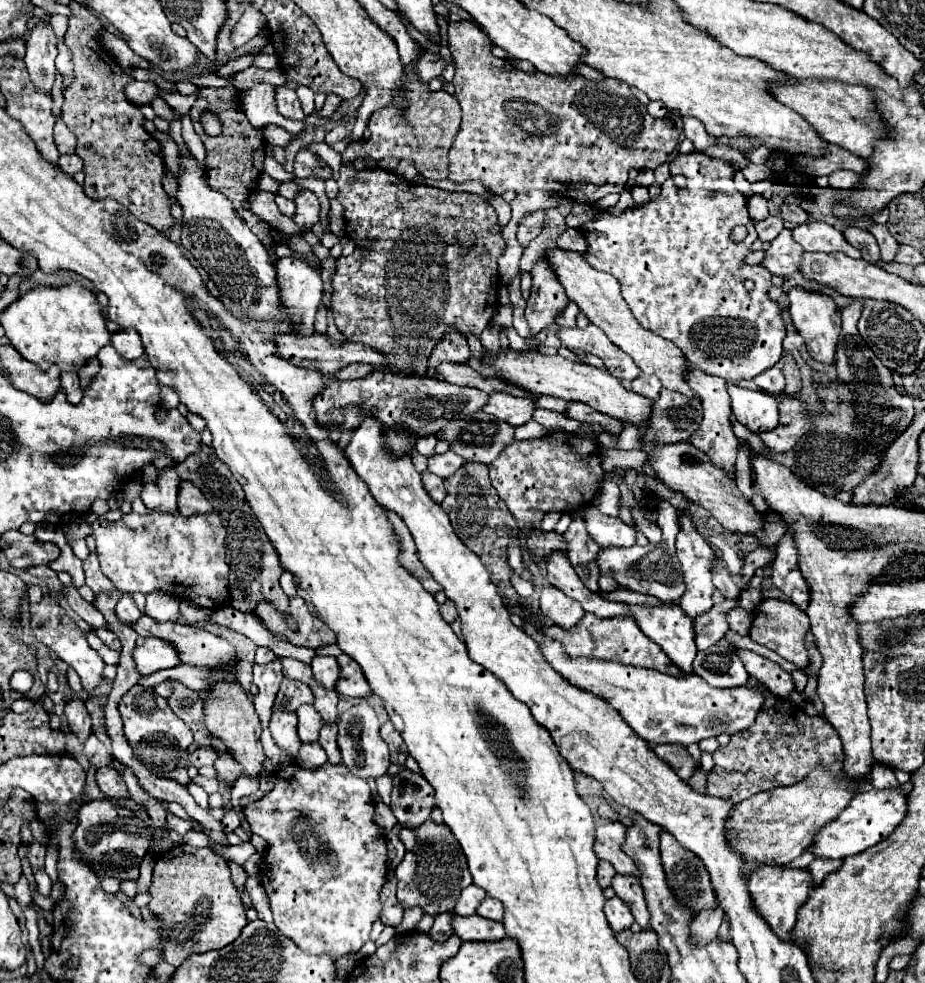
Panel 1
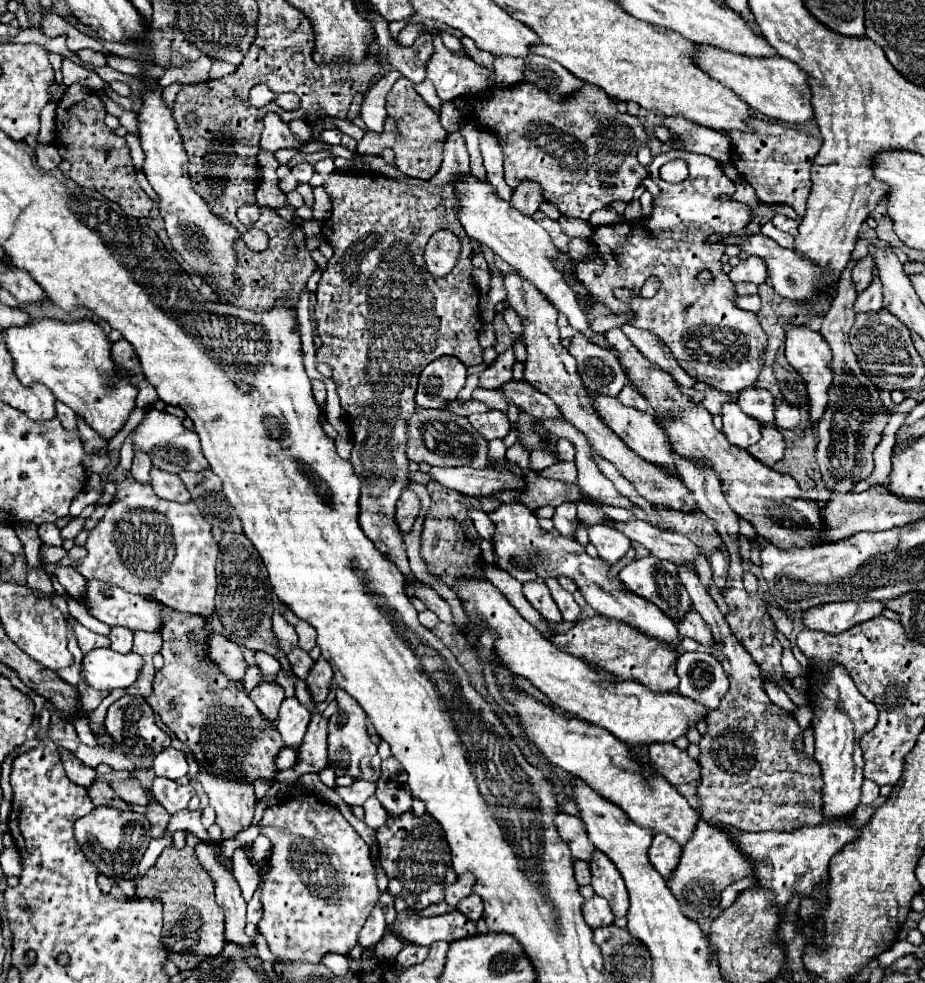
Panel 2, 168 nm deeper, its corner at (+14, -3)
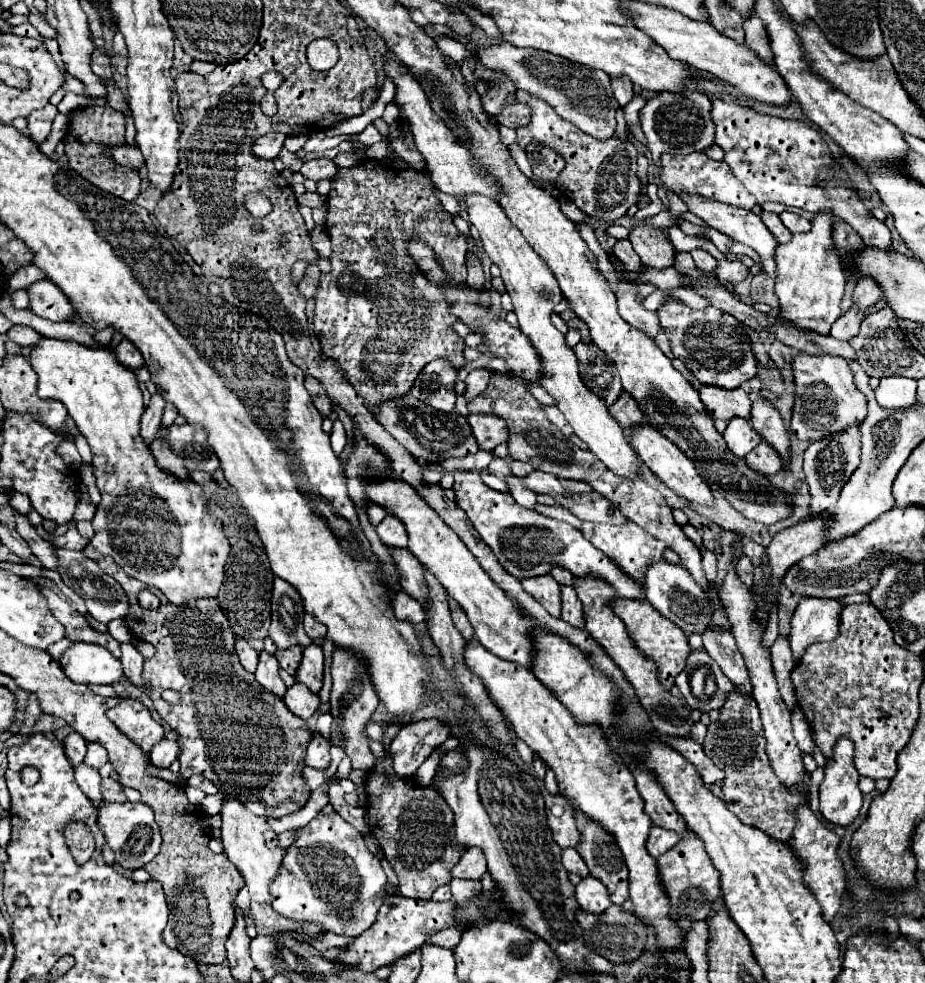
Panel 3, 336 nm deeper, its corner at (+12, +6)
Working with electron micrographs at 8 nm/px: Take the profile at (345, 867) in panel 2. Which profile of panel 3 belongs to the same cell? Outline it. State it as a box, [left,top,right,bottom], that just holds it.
[269,812,387,938]

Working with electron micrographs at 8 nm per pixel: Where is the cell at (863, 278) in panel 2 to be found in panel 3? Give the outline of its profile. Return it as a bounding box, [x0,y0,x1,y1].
[853,276,883,310]

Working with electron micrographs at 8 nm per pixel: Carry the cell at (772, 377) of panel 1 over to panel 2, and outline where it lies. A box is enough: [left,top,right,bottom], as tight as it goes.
[737,387,775,425]

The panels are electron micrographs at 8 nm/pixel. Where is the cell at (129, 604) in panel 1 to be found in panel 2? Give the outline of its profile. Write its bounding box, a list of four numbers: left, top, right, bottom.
[111,629,133,653]

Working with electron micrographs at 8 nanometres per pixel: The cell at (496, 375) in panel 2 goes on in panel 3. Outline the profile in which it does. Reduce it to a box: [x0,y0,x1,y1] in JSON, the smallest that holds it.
[465,368,491,400]

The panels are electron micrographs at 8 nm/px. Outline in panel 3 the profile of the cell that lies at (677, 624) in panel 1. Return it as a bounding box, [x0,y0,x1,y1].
[453,472,645,600]

